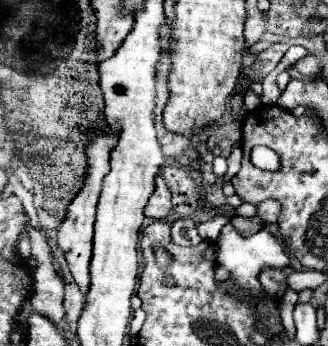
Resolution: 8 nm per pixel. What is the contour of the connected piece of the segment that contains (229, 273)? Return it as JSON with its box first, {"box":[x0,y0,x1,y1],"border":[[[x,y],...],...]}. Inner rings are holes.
{"box":[216,223,290,295],"border":[[[228,223],[228,225],[224,225],[224,229],[218,237],[218,269],[216,269],[218,281],[234,279],[242,291],[250,291],[252,295],[262,293],[262,287],[258,283],[258,273],[262,267],[286,269],[288,263],[290,263],[290,259],[284,253],[284,247],[276,241],[276,237],[268,229],[260,229],[252,237],[240,237],[240,233]]]}

